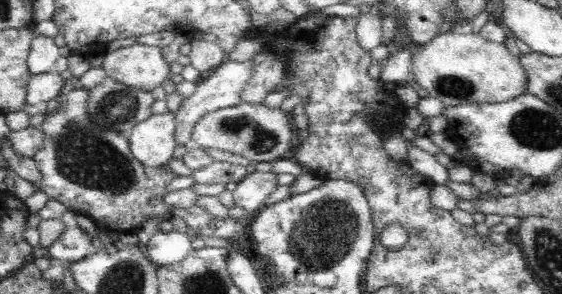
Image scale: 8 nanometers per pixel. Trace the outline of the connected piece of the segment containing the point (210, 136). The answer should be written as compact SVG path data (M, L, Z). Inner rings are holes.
M242 101L236 107L226 107L204 114L194 126L191 138L197 147L204 150L222 149L247 157L252 164L260 161L276 162L292 149L292 135L295 131L291 123L291 114L279 107L269 108L261 104L250 104Z

